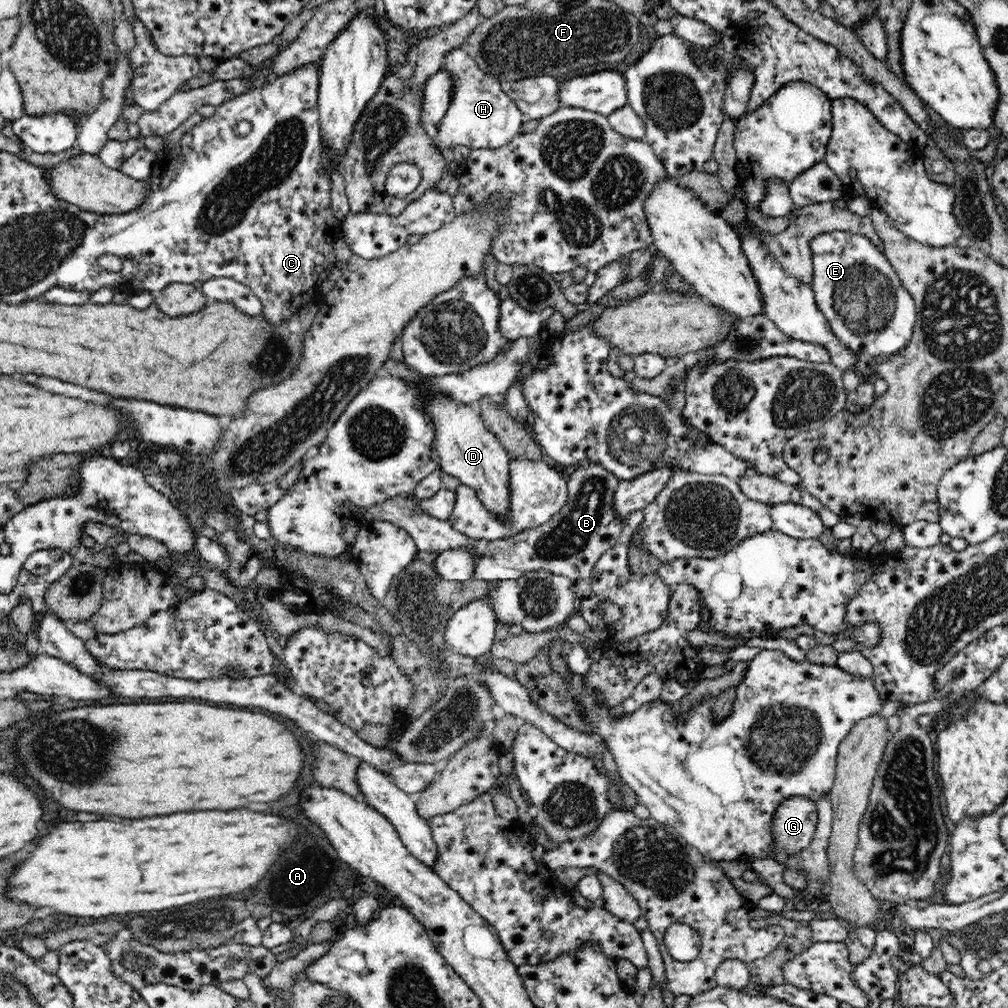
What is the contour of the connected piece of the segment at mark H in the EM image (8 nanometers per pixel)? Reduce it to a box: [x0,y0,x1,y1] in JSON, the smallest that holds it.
[432,47,526,153]

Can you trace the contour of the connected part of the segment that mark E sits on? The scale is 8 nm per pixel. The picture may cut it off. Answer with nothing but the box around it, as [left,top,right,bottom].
[810,230,916,357]

